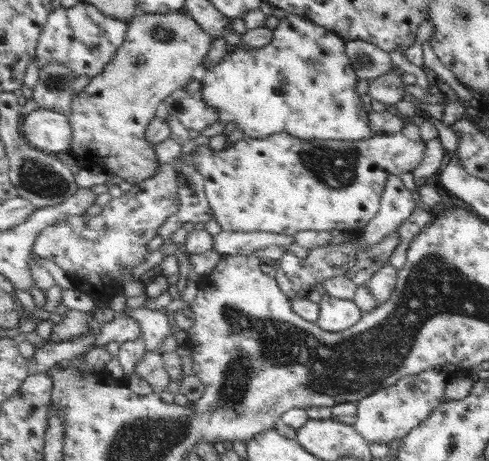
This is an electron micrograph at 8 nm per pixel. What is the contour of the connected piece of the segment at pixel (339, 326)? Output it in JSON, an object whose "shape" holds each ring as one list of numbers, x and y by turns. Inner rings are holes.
{"shape":[[330,293,324,294,320,305,322,309,318,325,329,332,343,332,358,326,365,314,354,299,336,298]]}

